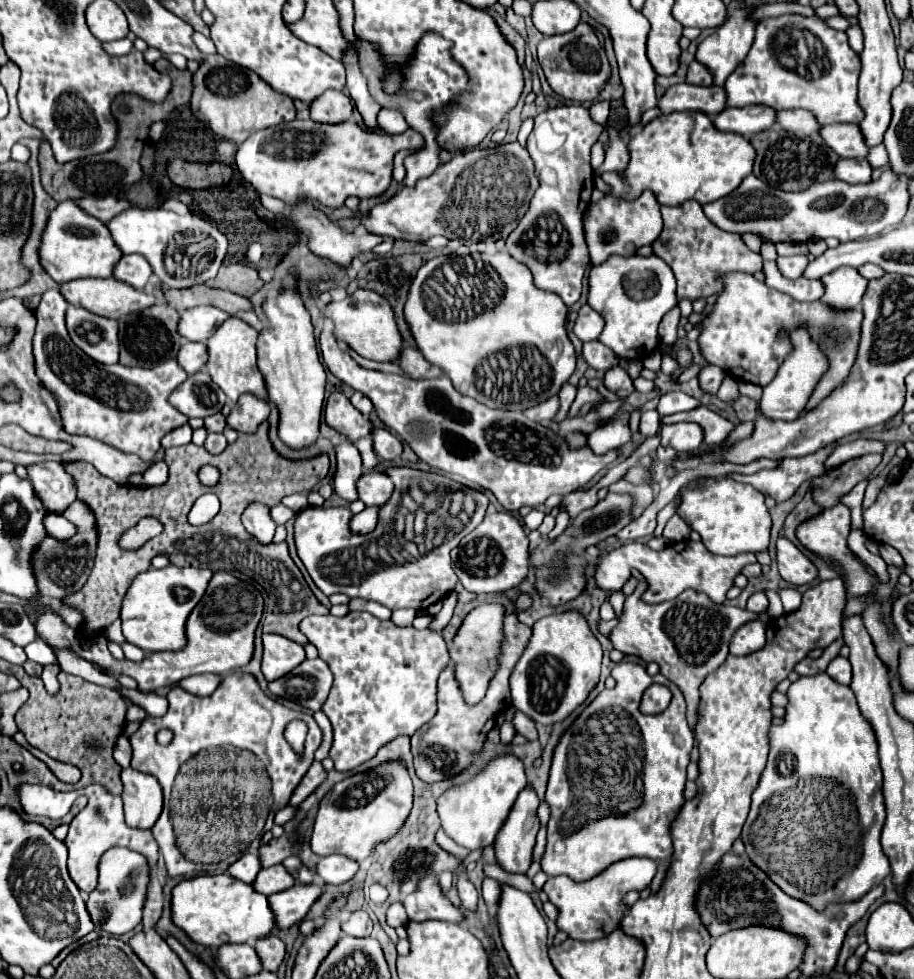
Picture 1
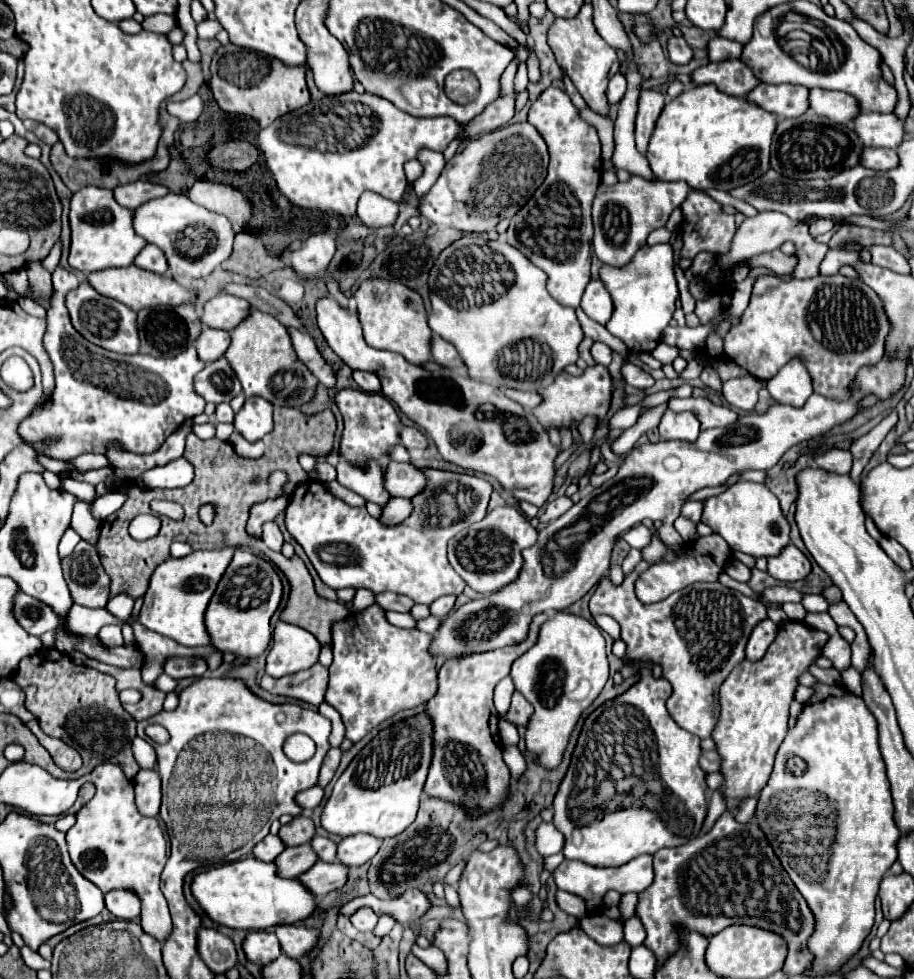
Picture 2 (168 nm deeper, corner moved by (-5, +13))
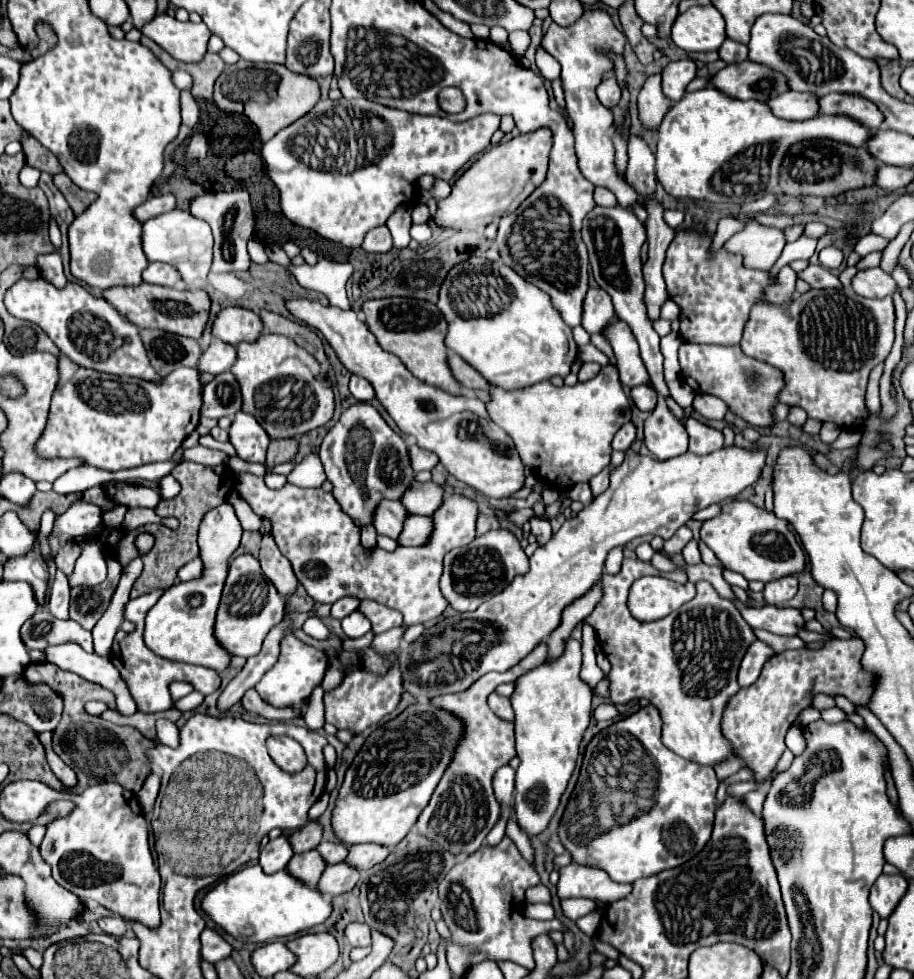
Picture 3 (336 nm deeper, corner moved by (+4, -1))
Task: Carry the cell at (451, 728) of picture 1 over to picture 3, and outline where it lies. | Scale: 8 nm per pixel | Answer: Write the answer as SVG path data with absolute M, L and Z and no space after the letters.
M542 642L536 650L532 650L532 654L528 654L528 658L524 658L524 662L512 666L512 670L506 670L504 674L486 674L464 692L432 698L434 706L444 708L464 720L466 734L456 748L452 764L448 766L438 788L434 790L430 804L420 814L416 830L456 858L468 858L474 850L478 850L484 844L484 838L488 836L492 826L496 824L500 816L500 804L496 802L492 792L492 776L500 766L506 766L516 756L514 722L502 722L502 718L496 718L496 714L492 714L492 710L488 708L486 698L492 690L496 690L498 684L514 682L516 678L528 674L528 670L540 666L544 660L546 646Z

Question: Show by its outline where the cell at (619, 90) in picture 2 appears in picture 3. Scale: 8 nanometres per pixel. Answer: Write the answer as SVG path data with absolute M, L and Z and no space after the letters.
M614 76L604 78L604 82L600 82L596 94L598 94L600 102L604 102L604 106L614 108L620 102L620 84L616 82Z

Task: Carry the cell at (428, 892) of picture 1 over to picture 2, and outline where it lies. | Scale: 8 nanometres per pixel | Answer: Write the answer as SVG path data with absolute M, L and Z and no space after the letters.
M409 888L409 892L403 892L401 896L397 896L393 900L379 900L373 894L367 894L367 896L361 896L361 898L353 898L345 906L341 906L339 914L341 916L353 914L361 906L373 908L375 914L381 914L381 912L393 914L397 918L397 922L401 922L401 924L411 924L417 918L427 914L427 910L431 908L431 900L417 888Z

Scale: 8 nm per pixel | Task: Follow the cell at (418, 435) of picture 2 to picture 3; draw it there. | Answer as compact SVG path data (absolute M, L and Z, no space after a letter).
M418 446L410 448L410 456L412 456L412 466L414 466L416 472L420 472L420 470L432 470L438 464L436 454L426 452L426 450L418 450Z

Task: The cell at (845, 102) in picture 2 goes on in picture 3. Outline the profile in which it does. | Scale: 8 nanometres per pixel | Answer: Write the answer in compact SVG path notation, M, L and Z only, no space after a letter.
M858 94L822 96L820 114L848 114L868 128L880 128L884 124L884 114L878 110L878 106L868 98L860 98Z

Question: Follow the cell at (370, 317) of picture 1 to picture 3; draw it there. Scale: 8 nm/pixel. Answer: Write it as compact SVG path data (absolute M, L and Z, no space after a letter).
M382 298L364 302L362 312L370 332L378 338L380 346L396 354L418 380L438 386L450 394L464 394L464 388L460 382L456 382L448 366L448 348L444 344L448 322L444 322L444 316L438 312L436 304L416 298Z

